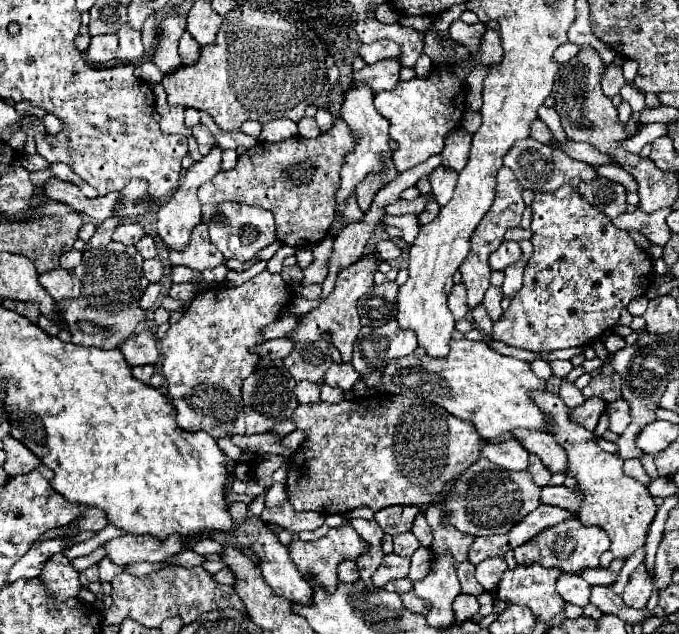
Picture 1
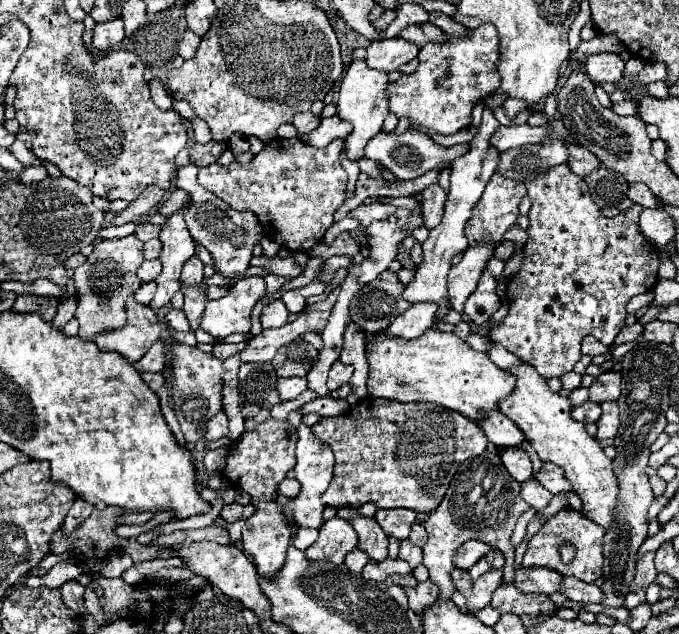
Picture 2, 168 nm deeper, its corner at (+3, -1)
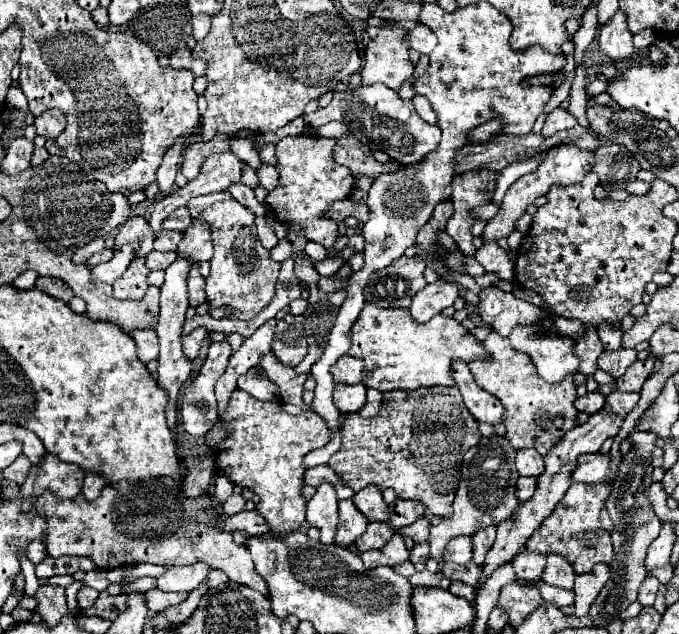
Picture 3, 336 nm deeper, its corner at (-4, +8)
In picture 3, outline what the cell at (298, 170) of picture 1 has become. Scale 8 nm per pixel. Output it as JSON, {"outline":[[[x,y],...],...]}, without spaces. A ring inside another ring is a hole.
{"outline":[[[287,136],[275,148],[275,170],[279,172],[279,184],[265,198],[277,222],[285,226],[299,226],[309,240],[323,244],[327,250],[333,248],[337,240],[335,220],[327,220],[325,212],[333,202],[349,198],[353,190],[353,176],[349,168],[339,166],[333,160],[335,138],[315,138],[315,136]]]}

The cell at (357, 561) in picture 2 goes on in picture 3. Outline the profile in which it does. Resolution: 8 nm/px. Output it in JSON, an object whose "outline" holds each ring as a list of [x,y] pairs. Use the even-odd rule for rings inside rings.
{"outline":[[[371,522],[369,528],[365,530],[365,534],[359,536],[359,540],[355,540],[355,546],[359,552],[381,548],[383,544],[387,544],[387,540],[391,540],[391,536],[393,536],[393,530],[389,526]]]}

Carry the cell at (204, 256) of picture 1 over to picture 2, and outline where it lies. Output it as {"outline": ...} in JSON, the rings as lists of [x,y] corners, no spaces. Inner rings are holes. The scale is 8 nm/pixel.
{"outline":[[[196,255],[190,257],[182,269],[182,285],[188,285],[188,287],[200,285],[204,281],[202,269],[204,269],[204,263]]]}

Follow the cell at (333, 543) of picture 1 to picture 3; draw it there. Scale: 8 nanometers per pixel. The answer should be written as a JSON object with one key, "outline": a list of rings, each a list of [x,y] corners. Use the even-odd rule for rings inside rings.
{"outline":[[[353,500],[339,502],[339,526],[337,526],[337,534],[335,534],[337,546],[343,546],[343,548],[351,546],[367,530],[367,526],[369,526],[367,518],[363,514],[359,514]]]}

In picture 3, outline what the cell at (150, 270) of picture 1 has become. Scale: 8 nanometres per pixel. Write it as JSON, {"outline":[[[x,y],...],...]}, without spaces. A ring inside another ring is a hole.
{"outline":[[[157,250],[145,256],[149,270],[159,270],[159,268],[165,270],[175,258],[177,258],[177,252],[157,252]]]}

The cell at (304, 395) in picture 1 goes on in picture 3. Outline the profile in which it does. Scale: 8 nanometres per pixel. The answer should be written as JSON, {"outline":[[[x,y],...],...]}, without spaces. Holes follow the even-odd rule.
{"outline":[[[273,354],[263,356],[259,364],[267,372],[269,380],[279,386],[279,394],[281,394],[283,402],[303,406],[303,400],[301,400],[303,382],[307,380],[309,374],[299,374],[299,372],[295,372],[295,368],[287,368],[287,366],[279,364]]]}

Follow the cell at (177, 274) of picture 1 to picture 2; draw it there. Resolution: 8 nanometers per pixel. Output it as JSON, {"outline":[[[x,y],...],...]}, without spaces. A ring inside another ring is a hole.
{"outline":[[[206,285],[182,287],[182,293],[184,293],[184,313],[186,313],[186,319],[190,323],[190,331],[196,331],[200,327],[204,305],[206,305],[204,291],[206,291]]]}

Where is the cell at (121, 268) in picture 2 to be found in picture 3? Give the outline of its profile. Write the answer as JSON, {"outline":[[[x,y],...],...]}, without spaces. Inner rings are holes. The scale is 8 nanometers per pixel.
{"outline":[[[135,216],[135,218],[129,218],[117,232],[115,236],[115,246],[113,250],[117,252],[123,244],[127,242],[137,242],[139,244],[139,252],[135,252],[135,258],[137,256],[147,256],[151,250],[153,250],[153,238],[151,236],[151,228],[147,224],[145,218],[141,216]]]}

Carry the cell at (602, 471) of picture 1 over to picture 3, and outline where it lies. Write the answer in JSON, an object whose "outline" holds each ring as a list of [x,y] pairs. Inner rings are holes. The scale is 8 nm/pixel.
{"outline":[[[491,334],[489,340],[483,342],[485,350],[491,354],[489,360],[475,360],[469,368],[477,380],[477,384],[487,390],[489,394],[497,396],[501,404],[505,406],[505,428],[507,438],[513,444],[513,448],[535,448],[541,456],[547,456],[547,452],[571,430],[577,426],[579,410],[573,408],[573,402],[577,398],[573,378],[567,376],[563,382],[549,384],[539,374],[535,364],[529,356],[513,350],[509,340],[499,338],[497,334]]]}

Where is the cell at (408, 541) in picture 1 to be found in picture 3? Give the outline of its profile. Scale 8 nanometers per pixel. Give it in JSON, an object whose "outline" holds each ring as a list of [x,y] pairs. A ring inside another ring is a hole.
{"outline":[[[427,542],[415,544],[413,550],[411,550],[411,558],[409,558],[409,560],[413,562],[413,566],[415,566],[417,570],[423,570],[425,564],[427,564],[427,560],[429,560],[429,544],[427,544]]]}

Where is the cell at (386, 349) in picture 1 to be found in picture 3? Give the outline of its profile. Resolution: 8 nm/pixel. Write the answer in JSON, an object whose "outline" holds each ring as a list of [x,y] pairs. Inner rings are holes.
{"outline":[[[433,282],[415,294],[409,312],[419,324],[425,324],[433,316],[441,314],[441,310],[451,306],[457,296],[459,286],[455,282]]]}

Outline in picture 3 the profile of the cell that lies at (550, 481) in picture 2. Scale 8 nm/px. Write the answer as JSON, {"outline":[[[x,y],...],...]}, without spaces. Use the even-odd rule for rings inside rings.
{"outline":[[[583,454],[579,456],[575,470],[571,472],[571,480],[573,482],[601,482],[607,478],[609,470],[609,456],[607,454]]]}

